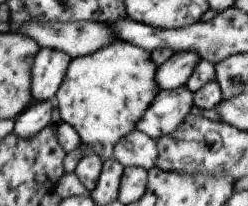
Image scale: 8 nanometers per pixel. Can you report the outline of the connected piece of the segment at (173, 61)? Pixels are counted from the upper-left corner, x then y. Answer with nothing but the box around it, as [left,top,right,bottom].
[154,53,198,91]

